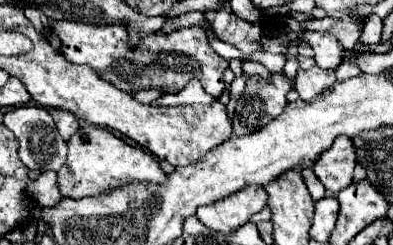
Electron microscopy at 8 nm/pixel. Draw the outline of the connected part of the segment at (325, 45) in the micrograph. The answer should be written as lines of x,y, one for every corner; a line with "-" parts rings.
305,31
299,35
305,43
309,43
315,51
315,61
321,69
337,69
343,61
343,45
335,39
335,35
327,33
315,33
315,31

